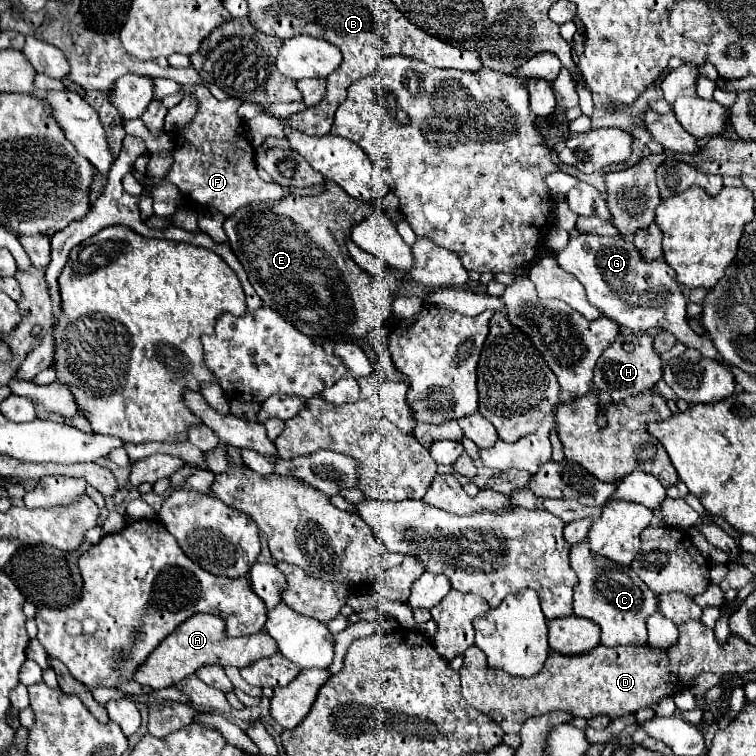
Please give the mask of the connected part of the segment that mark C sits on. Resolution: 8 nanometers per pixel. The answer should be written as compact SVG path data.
M588 541L572 545L570 565L580 579L574 587L574 615L600 625L600 643L606 647L648 645L646 619L658 611L658 595L650 591L628 565L622 567L618 563L610 563L610 559L602 559L600 555L590 555Z

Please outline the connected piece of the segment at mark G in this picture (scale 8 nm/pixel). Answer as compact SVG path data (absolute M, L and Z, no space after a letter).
M578 235L576 239L570 239L564 249L556 251L556 263L584 285L590 303L602 307L604 315L614 323L646 333L666 329L686 347L700 351L708 359L718 359L718 351L710 349L712 341L696 335L688 325L686 299L680 293L674 271L666 267L662 257L656 259L656 263L642 263L642 259L638 259L638 251L634 251L634 243L622 239L620 235Z

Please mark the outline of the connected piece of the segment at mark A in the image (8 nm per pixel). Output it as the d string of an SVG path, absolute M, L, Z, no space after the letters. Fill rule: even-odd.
M198 613L190 619L186 619L182 625L178 625L170 637L166 637L146 659L146 663L142 663L138 667L138 671L134 673L134 681L144 685L144 687L152 687L156 689L164 689L170 685L180 683L184 677L196 673L198 667L202 665L232 665L232 667L248 667L250 663L262 659L262 657L270 657L278 653L278 647L274 643L274 639L270 639L268 635L264 635L264 631L260 631L258 635L248 635L248 637L226 637L224 635L224 621L214 617L214 615L206 615L206 613Z

